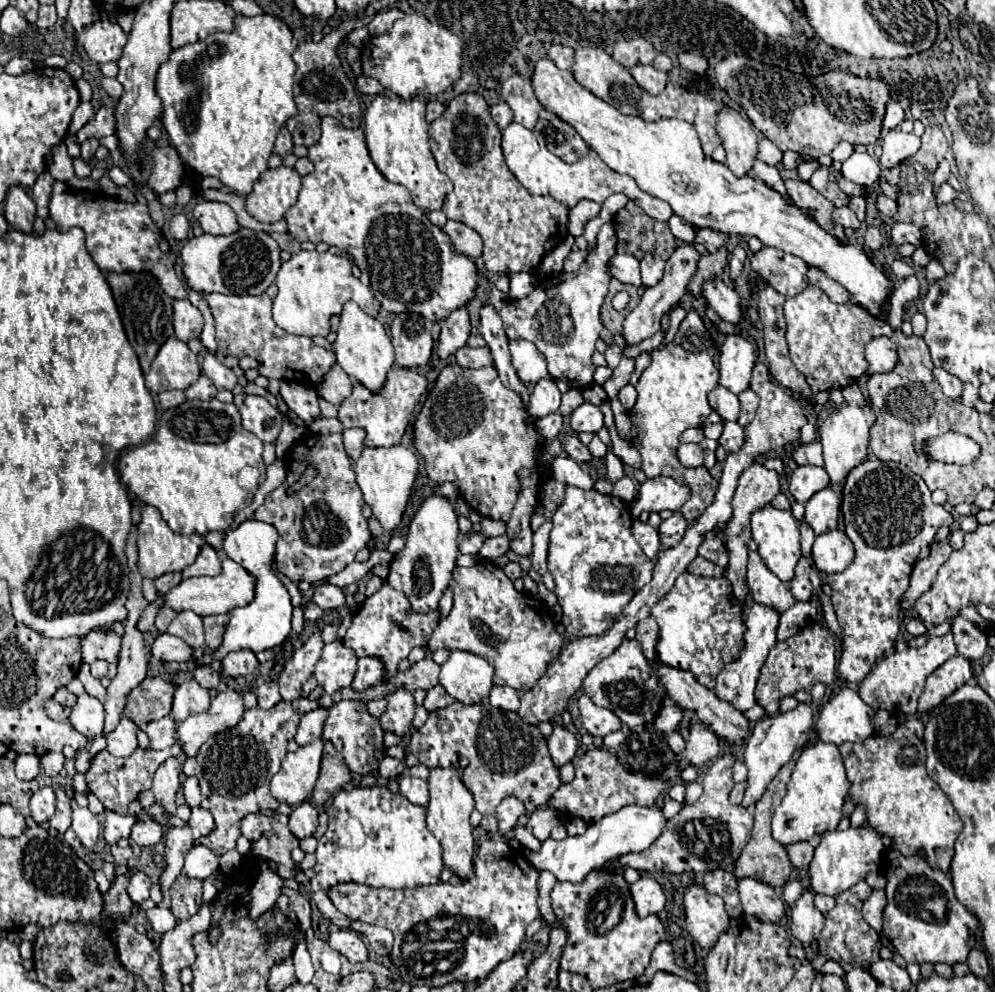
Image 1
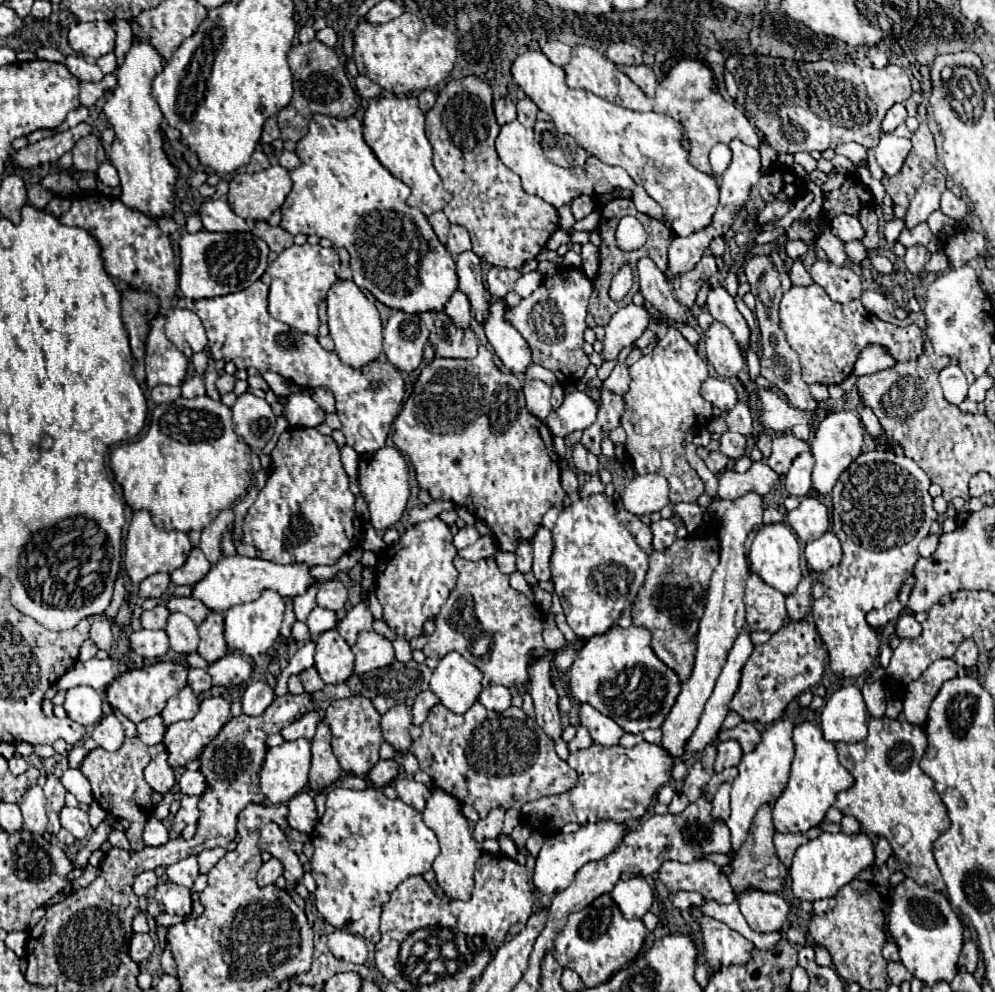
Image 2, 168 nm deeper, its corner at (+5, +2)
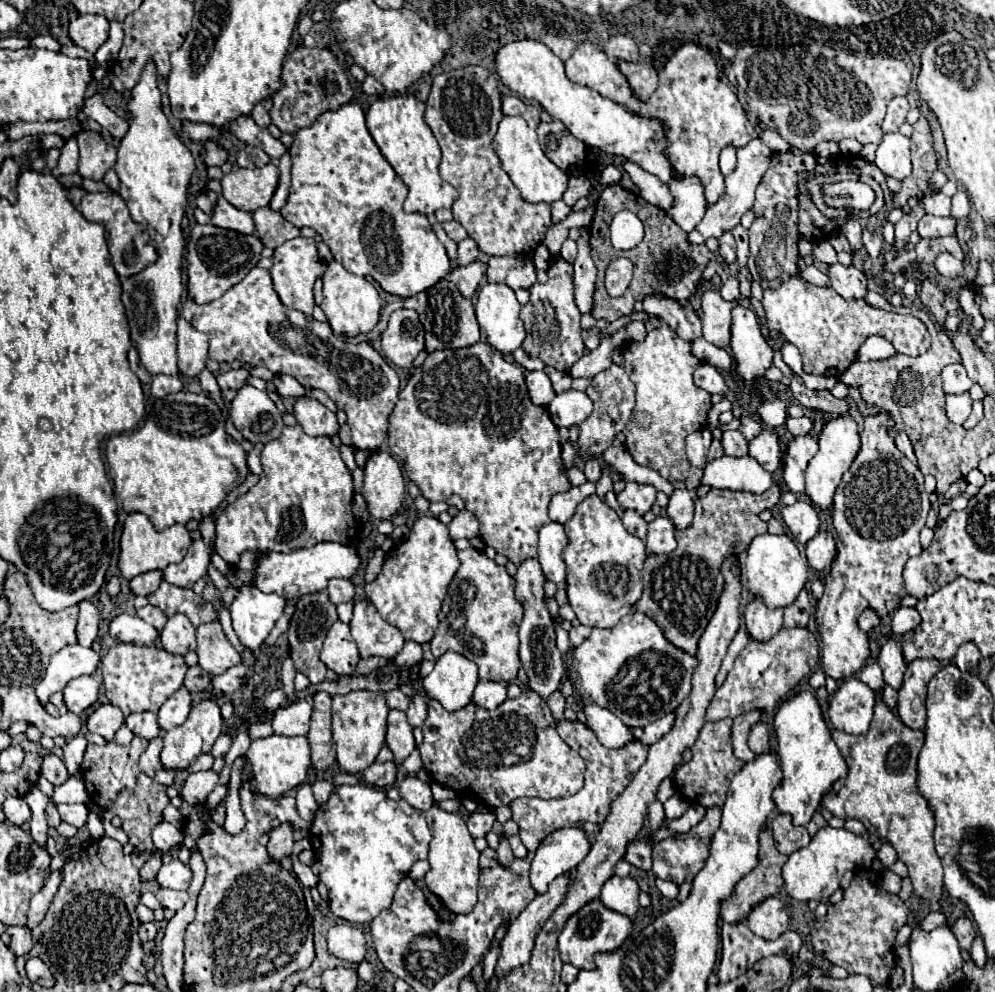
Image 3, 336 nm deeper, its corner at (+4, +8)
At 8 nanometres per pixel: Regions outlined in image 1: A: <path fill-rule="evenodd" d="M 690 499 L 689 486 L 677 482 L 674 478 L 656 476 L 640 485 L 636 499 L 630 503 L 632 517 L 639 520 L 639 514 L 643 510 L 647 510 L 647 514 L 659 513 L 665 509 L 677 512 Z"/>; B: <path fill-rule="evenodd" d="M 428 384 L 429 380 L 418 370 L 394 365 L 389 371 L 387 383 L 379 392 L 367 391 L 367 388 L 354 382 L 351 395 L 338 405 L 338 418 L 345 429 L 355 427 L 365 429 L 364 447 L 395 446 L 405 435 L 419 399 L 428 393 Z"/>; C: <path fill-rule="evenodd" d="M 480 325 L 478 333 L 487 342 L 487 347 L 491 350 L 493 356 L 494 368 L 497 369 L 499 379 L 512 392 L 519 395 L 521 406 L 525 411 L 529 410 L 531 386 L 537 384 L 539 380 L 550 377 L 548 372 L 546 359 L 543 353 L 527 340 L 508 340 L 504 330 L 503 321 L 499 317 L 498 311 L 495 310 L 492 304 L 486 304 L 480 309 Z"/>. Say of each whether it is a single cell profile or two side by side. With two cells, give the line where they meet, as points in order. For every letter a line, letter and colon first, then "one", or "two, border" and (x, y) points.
A: one
B: one
C: two, border (510, 341), (508, 343), (510, 362), (516, 375), (529, 386)

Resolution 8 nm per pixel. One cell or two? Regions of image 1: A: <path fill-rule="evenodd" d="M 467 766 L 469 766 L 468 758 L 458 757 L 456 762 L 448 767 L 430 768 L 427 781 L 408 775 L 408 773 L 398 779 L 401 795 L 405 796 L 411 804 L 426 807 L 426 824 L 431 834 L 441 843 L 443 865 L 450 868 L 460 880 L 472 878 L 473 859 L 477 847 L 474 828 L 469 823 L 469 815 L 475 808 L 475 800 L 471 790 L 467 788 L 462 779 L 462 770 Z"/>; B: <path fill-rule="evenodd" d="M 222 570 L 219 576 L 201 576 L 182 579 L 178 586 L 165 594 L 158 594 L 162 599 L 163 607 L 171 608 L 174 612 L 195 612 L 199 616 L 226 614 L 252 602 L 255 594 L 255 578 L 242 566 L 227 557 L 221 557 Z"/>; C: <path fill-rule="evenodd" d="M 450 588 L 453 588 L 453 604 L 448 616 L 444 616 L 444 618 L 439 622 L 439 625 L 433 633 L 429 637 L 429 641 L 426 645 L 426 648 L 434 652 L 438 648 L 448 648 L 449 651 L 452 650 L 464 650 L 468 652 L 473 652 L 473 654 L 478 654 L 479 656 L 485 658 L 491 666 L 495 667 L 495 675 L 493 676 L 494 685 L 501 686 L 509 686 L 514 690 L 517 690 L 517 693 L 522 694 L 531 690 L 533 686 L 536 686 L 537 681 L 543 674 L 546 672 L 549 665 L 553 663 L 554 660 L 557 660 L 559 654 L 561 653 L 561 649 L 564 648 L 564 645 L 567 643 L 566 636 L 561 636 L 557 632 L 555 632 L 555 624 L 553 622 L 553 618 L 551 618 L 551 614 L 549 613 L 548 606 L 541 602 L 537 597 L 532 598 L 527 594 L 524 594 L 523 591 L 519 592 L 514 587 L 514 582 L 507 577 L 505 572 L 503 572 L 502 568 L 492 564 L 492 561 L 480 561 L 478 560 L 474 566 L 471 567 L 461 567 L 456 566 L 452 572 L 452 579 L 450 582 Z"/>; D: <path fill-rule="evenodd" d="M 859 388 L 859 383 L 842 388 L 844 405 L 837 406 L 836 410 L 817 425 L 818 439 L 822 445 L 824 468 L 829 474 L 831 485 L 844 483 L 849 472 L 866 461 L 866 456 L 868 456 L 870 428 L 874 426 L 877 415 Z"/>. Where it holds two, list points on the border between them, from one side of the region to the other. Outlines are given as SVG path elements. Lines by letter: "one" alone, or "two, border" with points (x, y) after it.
A: two, border (427, 781), (429, 792), (427, 806)
B: one
C: one
D: one

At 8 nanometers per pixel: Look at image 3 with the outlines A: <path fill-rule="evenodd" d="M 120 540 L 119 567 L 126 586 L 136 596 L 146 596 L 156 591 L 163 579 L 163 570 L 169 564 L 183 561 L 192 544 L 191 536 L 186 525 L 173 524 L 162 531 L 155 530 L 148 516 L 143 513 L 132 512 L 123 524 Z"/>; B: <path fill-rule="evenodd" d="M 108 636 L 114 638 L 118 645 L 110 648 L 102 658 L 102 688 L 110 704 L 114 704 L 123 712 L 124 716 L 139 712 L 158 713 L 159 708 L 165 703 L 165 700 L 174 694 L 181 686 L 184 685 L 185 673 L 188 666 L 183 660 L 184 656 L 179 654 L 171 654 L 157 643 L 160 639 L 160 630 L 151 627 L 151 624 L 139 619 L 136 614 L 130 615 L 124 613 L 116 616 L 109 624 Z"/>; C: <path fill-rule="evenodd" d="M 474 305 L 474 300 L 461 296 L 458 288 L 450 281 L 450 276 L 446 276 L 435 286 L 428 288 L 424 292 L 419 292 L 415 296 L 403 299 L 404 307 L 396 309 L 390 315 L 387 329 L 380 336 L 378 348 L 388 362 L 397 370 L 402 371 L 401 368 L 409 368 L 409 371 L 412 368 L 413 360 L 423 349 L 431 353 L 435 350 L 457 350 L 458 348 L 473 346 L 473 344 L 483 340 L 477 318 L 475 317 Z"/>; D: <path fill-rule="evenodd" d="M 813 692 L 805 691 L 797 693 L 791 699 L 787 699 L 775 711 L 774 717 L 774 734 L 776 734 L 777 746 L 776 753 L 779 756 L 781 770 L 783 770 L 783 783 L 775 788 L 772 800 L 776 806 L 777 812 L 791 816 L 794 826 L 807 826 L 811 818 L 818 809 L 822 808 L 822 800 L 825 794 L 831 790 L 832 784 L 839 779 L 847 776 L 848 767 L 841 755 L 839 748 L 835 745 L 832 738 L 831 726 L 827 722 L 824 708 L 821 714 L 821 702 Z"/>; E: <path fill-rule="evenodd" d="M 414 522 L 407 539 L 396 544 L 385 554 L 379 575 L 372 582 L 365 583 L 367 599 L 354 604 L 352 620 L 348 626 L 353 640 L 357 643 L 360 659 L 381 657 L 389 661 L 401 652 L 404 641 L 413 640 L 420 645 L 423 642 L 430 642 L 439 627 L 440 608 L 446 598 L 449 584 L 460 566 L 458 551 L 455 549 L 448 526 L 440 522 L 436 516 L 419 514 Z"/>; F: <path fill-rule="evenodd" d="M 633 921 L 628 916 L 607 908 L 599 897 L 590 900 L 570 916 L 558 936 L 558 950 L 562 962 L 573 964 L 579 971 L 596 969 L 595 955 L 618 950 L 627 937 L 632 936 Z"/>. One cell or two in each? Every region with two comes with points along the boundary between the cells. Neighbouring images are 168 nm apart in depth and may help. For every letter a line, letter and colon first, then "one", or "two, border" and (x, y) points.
A: two, border (162, 571), (160, 569), (150, 569), (135, 575), (126, 582)
B: two, border (118, 643), (125, 642), (137, 645), (156, 643)
C: two, border (403, 307), (411, 308), (418, 315), (424, 330), (424, 348)
D: one
E: two, border (368, 598), (368, 601), (376, 611), (400, 632), (404, 640)
F: one

